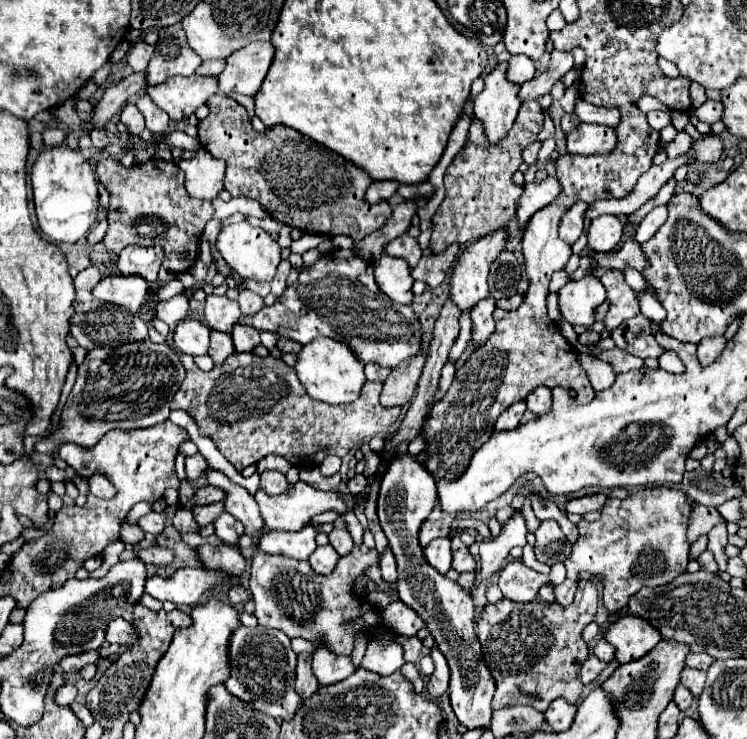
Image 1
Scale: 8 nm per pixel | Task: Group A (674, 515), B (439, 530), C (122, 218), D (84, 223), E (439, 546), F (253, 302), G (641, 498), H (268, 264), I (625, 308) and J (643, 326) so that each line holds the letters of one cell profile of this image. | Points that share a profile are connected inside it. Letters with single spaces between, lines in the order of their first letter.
A G
B
C
D
E
F
H
I
J

